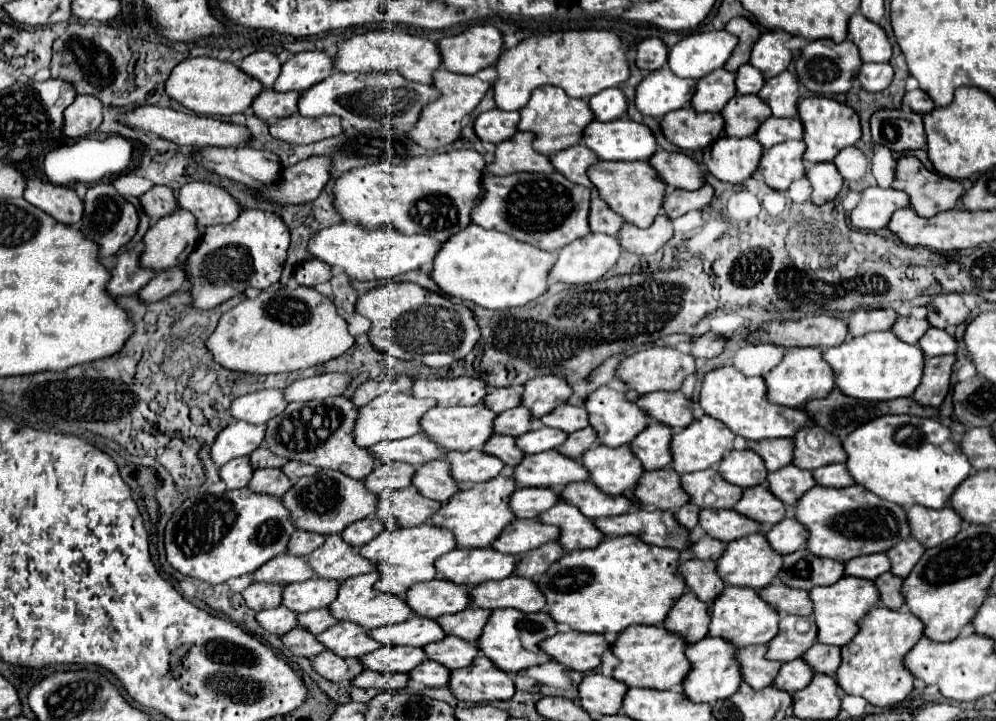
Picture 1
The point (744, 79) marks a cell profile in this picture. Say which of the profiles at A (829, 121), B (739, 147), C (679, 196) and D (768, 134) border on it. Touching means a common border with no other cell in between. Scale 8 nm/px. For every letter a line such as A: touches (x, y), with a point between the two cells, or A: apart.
A: apart
B: apart
C: apart
D: apart

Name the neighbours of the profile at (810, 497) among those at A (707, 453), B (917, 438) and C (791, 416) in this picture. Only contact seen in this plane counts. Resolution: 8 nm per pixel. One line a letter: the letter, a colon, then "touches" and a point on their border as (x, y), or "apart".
A: apart
B: touches (879, 496)
C: apart

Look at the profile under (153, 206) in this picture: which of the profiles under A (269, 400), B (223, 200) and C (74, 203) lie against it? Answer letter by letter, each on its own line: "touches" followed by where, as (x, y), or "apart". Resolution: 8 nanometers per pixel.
A: apart
B: touches (176, 200)
C: apart

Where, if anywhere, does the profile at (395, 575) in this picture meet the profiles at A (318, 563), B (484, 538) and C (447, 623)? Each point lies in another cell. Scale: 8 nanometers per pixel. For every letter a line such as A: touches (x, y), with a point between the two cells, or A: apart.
A: touches (368, 559)
B: touches (446, 528)
C: apart

